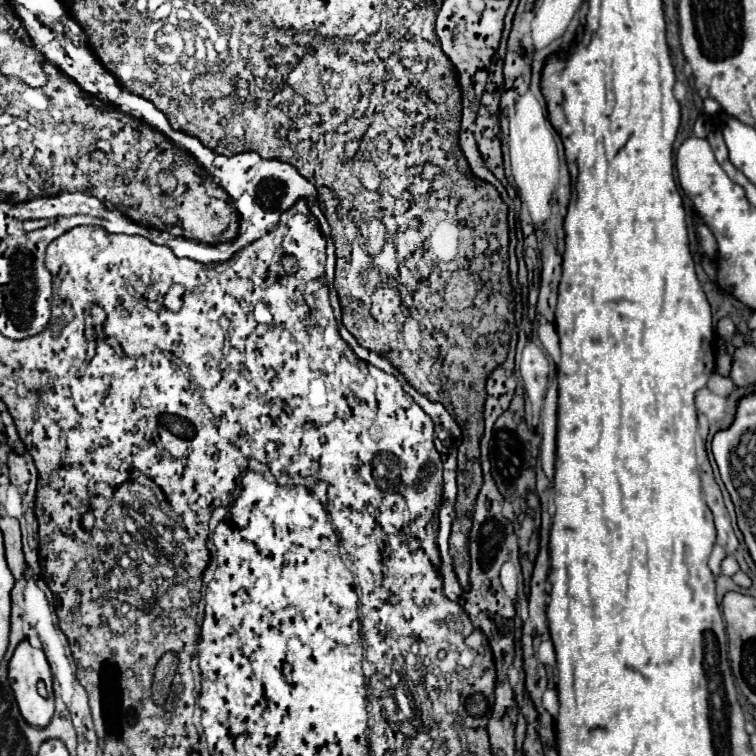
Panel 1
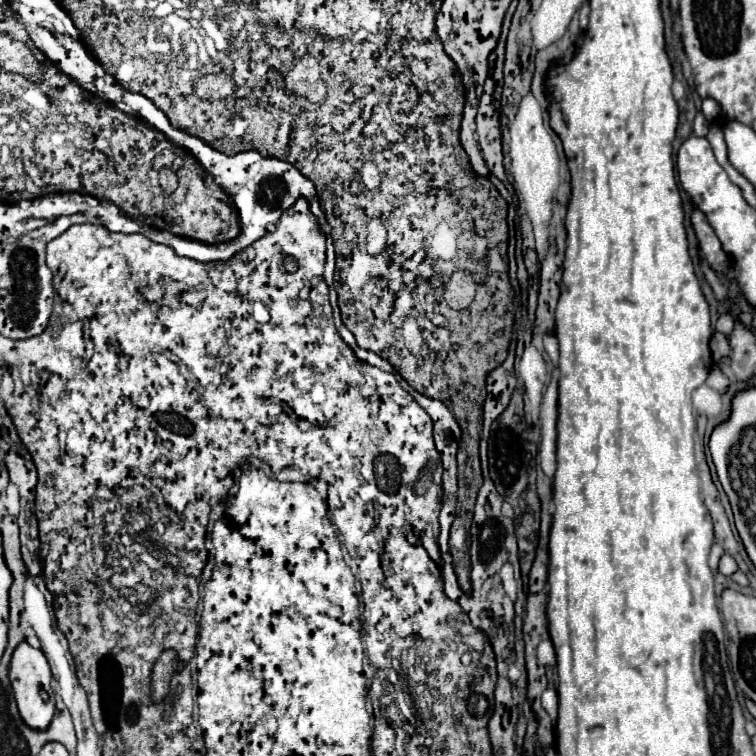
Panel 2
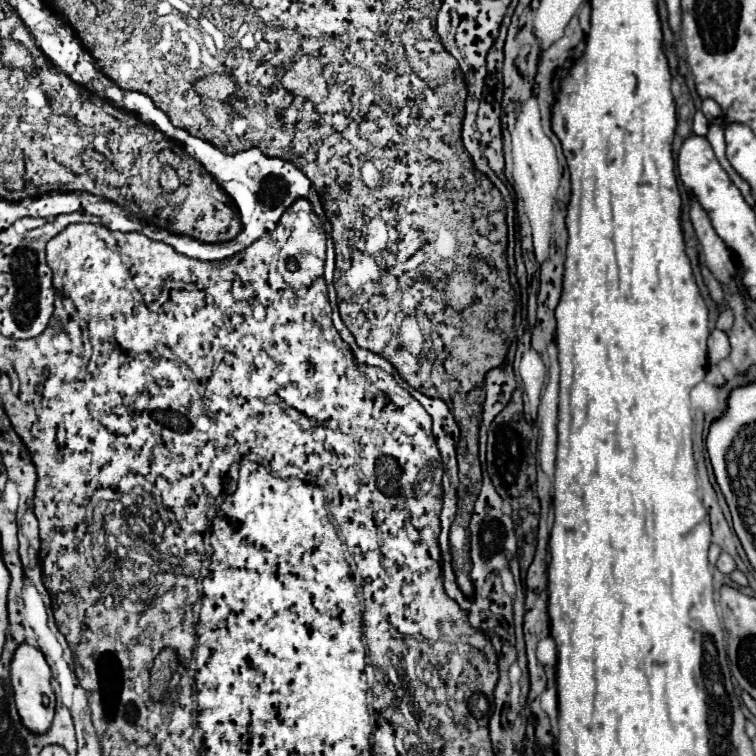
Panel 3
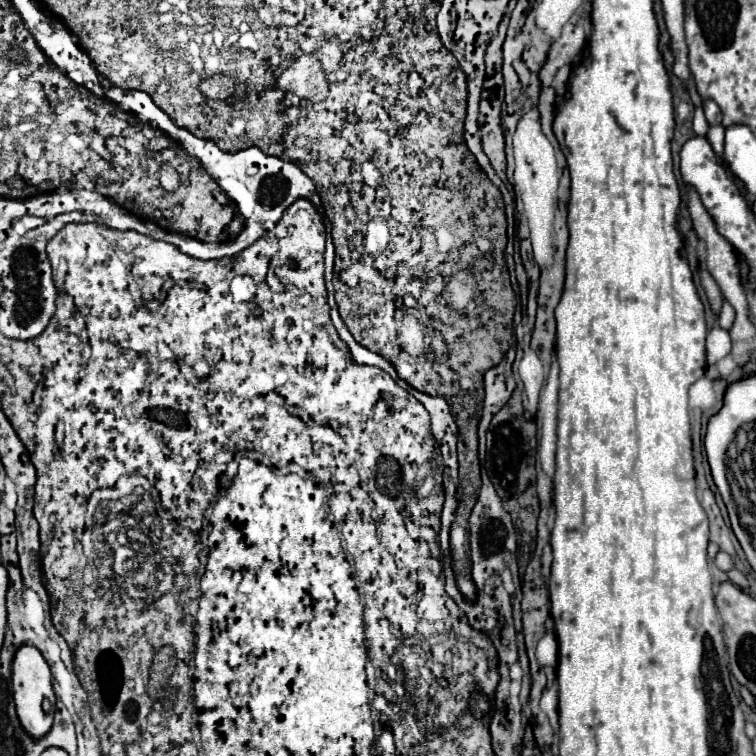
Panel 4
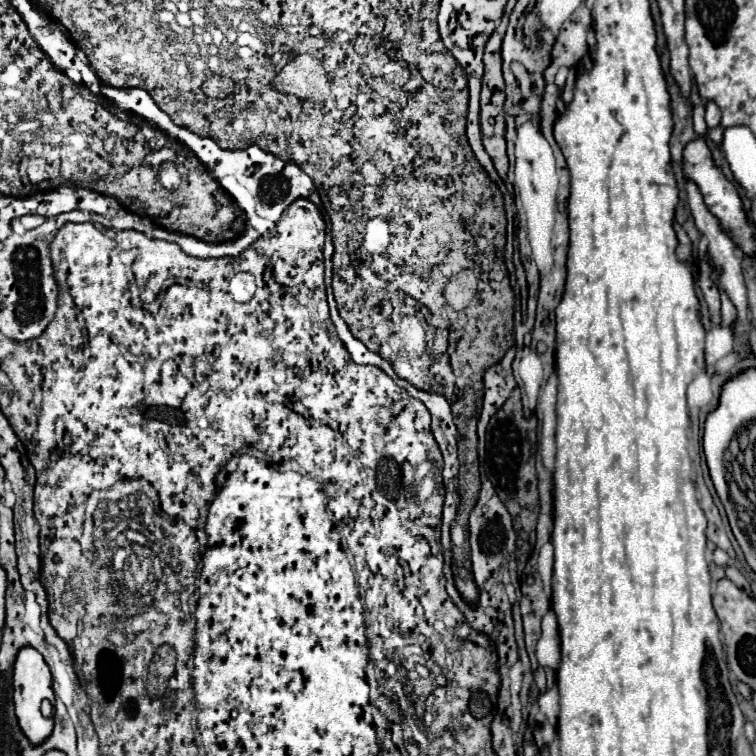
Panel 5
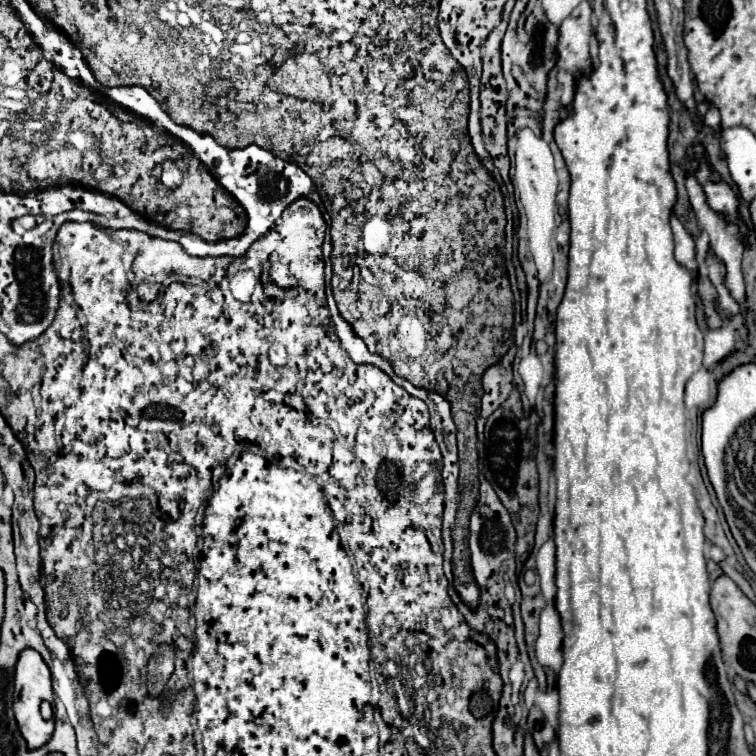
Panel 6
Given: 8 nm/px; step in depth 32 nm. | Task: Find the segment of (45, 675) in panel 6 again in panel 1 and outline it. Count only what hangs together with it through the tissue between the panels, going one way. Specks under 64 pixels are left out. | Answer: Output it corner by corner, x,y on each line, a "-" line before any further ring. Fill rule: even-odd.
22,640
18,644
18,648
14,650
14,656
8,664
8,678
10,678
10,684
12,684
12,690
14,690
14,698
18,702
18,708
20,708
20,714
22,718
32,724
32,726
40,726
44,728
50,720
52,720
52,714
54,714
54,694
52,694
52,672
50,672
50,666
48,666
48,660
44,656
44,652
40,648
32,648
28,640
-
38,682
44,682
46,688
48,688
48,698
42,698
36,690
36,684

